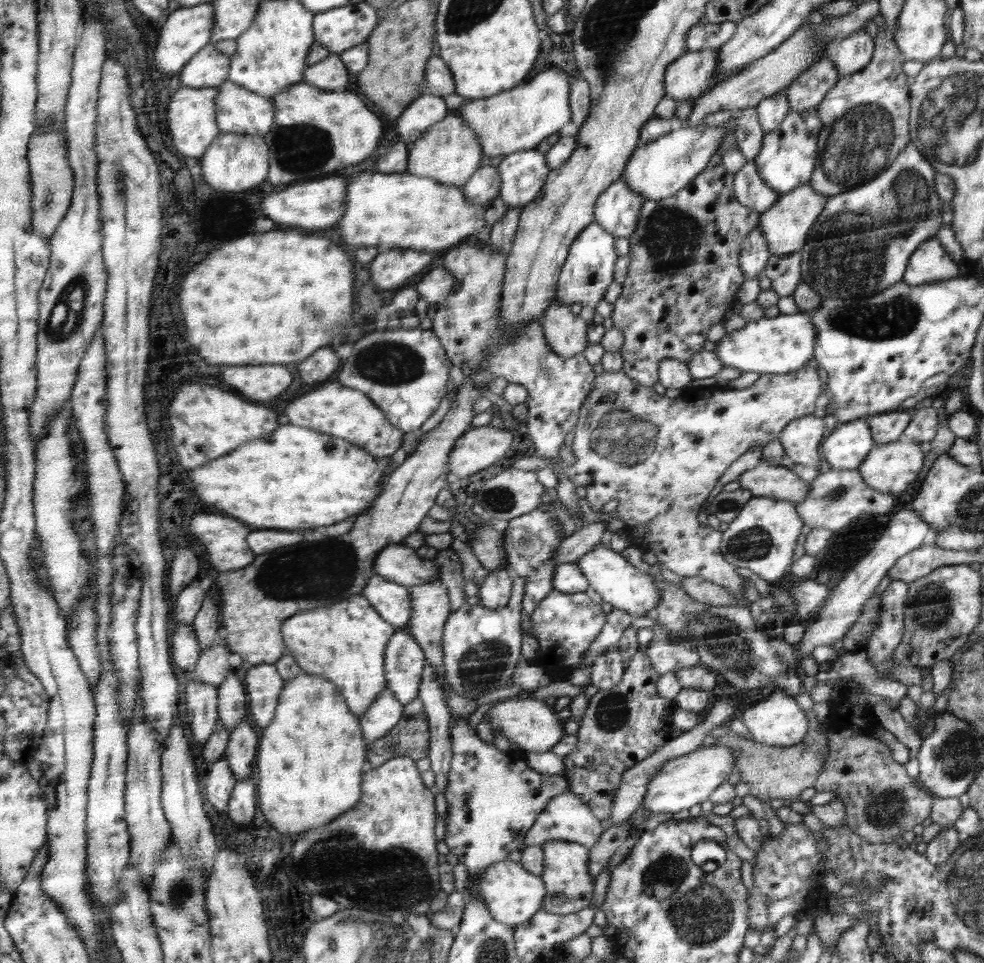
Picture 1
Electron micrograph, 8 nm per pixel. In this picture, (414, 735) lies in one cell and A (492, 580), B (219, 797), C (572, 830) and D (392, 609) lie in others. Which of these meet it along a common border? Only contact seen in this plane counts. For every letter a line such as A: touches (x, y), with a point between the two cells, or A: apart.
A: apart
B: apart
C: apart
D: apart

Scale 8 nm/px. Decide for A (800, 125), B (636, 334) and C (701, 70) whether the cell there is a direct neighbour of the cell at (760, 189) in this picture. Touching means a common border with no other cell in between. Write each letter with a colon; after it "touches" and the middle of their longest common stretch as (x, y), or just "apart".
A: touches (763, 180)
B: touches (741, 201)
C: apart

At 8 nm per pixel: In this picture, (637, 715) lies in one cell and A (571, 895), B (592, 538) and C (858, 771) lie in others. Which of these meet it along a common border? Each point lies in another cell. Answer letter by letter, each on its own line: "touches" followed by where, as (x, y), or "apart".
A: apart
B: apart
C: apart

